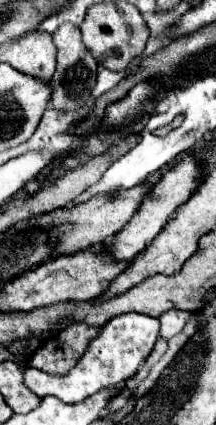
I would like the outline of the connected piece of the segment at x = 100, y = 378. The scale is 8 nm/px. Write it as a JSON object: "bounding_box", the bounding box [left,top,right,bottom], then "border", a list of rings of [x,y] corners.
{"bounding_box":[25,312,159,404],"border":[[[133,312],[115,316],[113,320],[109,320],[109,324],[103,326],[101,334],[89,344],[87,352],[79,360],[79,364],[67,376],[51,376],[37,368],[27,368],[25,384],[41,398],[47,394],[53,394],[67,404],[81,402],[103,388],[117,388],[119,384],[123,384],[125,380],[135,376],[139,366],[151,354],[157,336],[159,336],[157,318],[141,316],[141,314],[133,314]]]}

